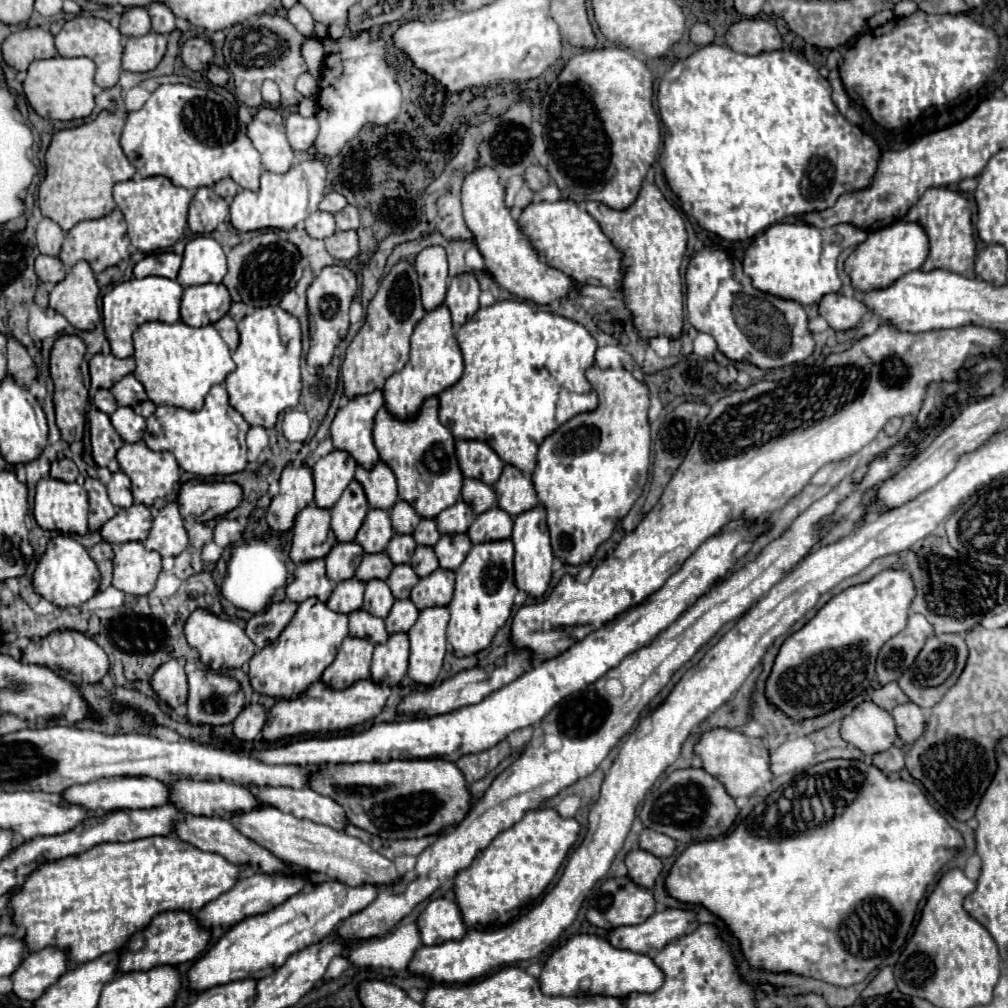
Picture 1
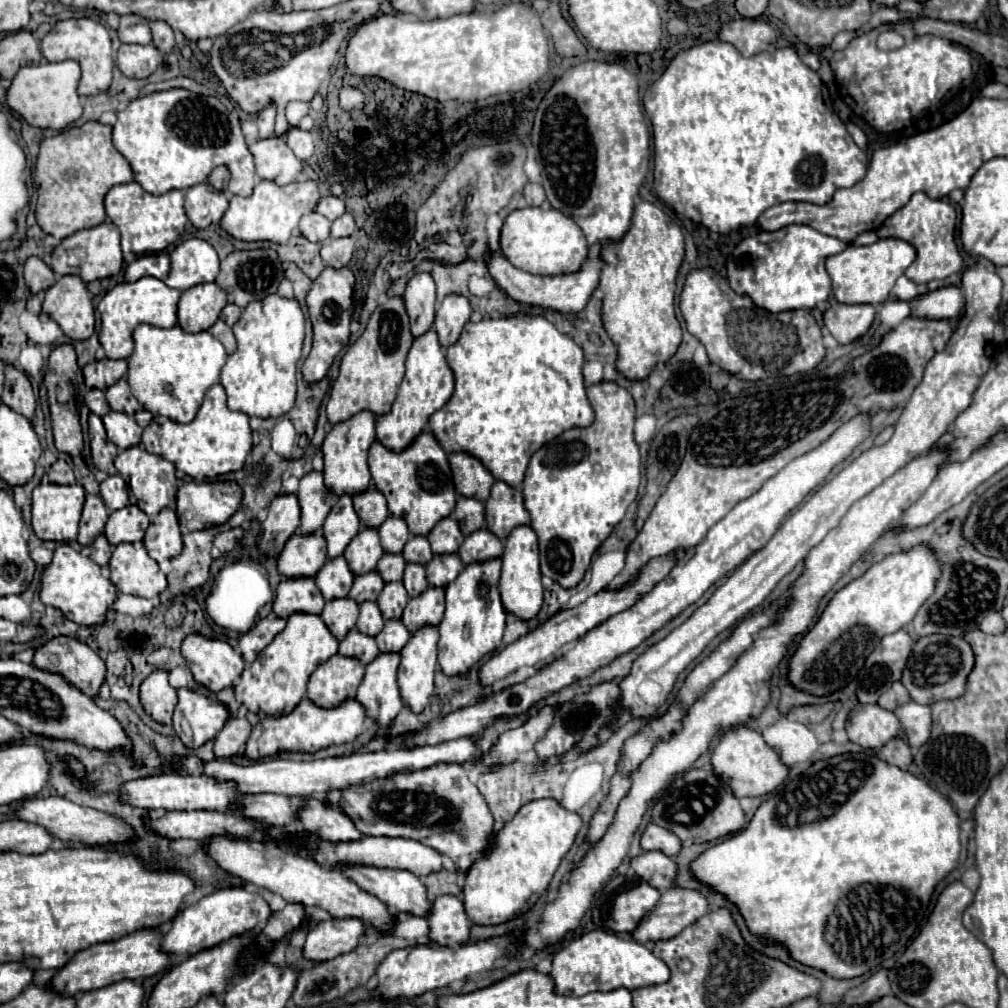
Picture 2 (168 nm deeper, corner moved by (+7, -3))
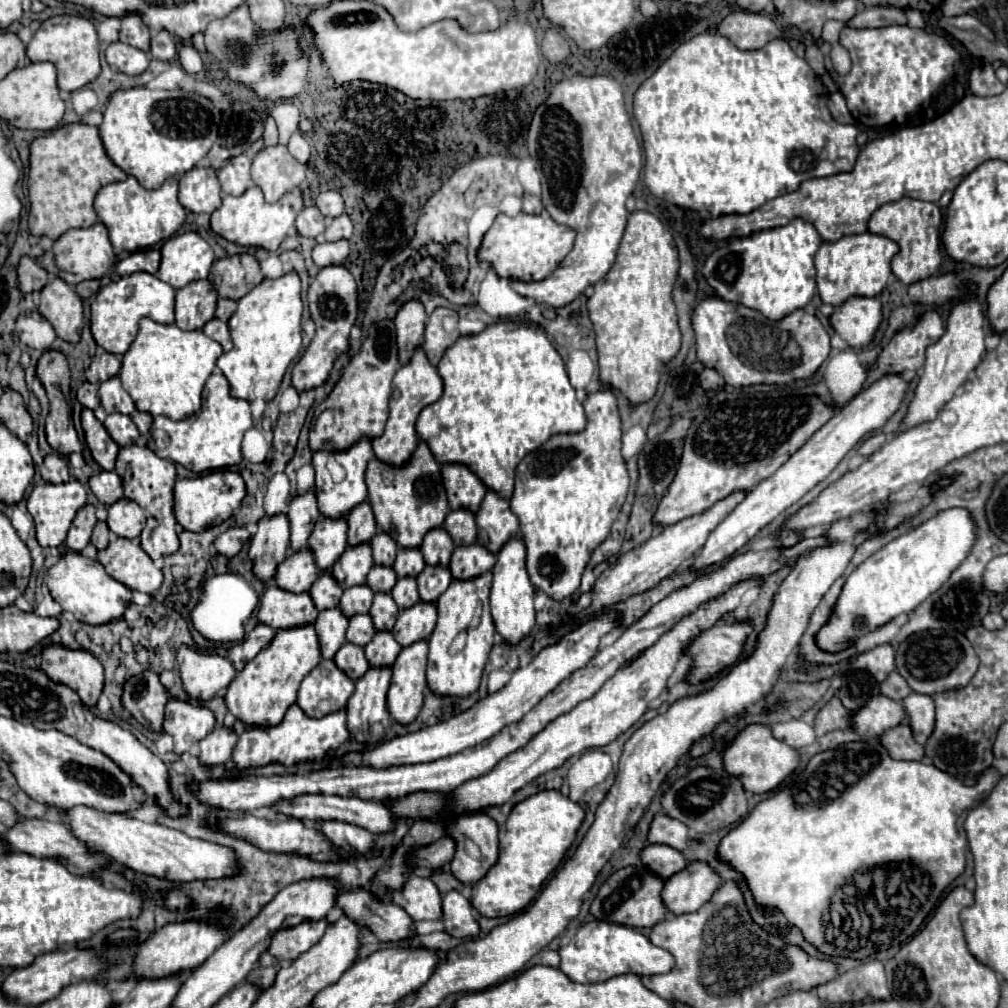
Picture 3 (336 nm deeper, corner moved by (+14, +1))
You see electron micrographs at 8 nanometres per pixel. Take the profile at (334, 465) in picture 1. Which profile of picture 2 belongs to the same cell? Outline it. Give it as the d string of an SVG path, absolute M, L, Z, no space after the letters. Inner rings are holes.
M310 471L308 475L304 475L300 479L300 489L296 497L302 511L300 533L310 535L322 529L324 519L336 501L336 497L324 485L324 475L316 471Z

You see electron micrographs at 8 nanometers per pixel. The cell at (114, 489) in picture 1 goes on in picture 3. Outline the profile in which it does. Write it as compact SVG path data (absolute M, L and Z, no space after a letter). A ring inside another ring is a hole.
M101 471L99 475L93 475L89 479L89 487L97 495L97 499L107 505L113 505L117 499L123 497L121 477L115 471Z

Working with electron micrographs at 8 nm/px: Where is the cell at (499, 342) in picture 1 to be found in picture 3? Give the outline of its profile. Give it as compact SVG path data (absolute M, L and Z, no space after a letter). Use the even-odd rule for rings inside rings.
M497 321L477 335L461 335L457 343L443 353L437 371L445 383L445 393L421 411L417 419L419 439L429 443L429 449L441 465L467 465L489 489L505 499L513 495L515 467L529 451L543 445L555 433L583 431L587 423L583 405L577 401L575 389L569 383L565 361L539 325Z

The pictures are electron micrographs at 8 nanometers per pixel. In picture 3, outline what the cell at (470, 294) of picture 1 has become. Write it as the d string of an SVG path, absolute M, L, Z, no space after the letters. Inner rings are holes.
M437 307L429 315L429 323L425 327L423 349L433 365L439 363L443 351L447 347L451 347L457 341L457 337L461 335L457 329L457 321L459 321L457 311L447 309L447 307Z

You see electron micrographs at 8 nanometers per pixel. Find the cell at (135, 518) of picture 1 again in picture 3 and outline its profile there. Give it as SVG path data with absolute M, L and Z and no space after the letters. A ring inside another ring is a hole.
M119 499L109 507L107 525L117 537L135 539L141 535L141 529L145 525L145 513L137 503L129 499Z

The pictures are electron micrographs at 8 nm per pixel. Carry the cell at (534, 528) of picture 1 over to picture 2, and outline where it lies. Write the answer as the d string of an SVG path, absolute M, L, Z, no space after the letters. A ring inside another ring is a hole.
M516 527L508 539L502 555L502 577L500 577L500 597L502 605L514 617L528 621L534 619L542 607L542 575L538 565L538 539L532 527Z

